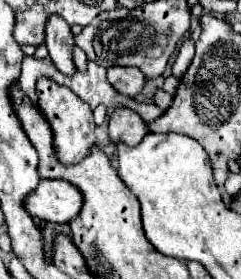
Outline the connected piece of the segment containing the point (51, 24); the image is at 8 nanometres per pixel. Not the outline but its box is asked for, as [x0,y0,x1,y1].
[46,17,74,73]

